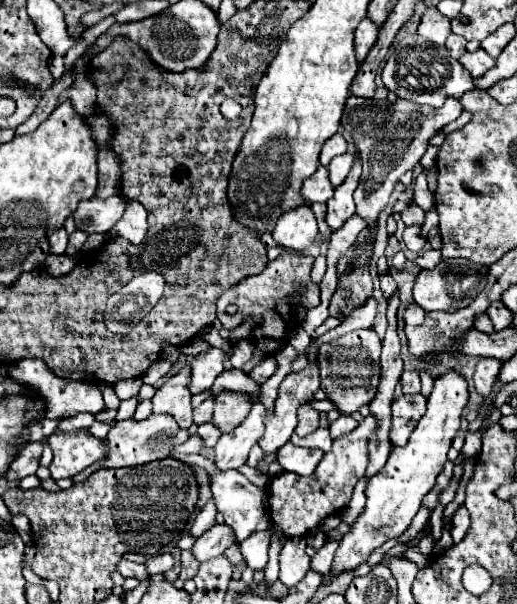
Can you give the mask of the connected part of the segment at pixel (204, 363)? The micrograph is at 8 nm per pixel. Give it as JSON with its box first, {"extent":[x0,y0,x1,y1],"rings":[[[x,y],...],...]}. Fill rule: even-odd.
{"extent":[190,344,236,394],"rings":[[[230,344],[230,350],[218,350],[218,348],[208,348],[204,352],[200,352],[194,362],[190,364],[192,368],[192,380],[190,380],[190,390],[192,394],[198,394],[206,388],[210,388],[216,380],[216,376],[224,370],[224,362],[232,358],[236,344]]]}

